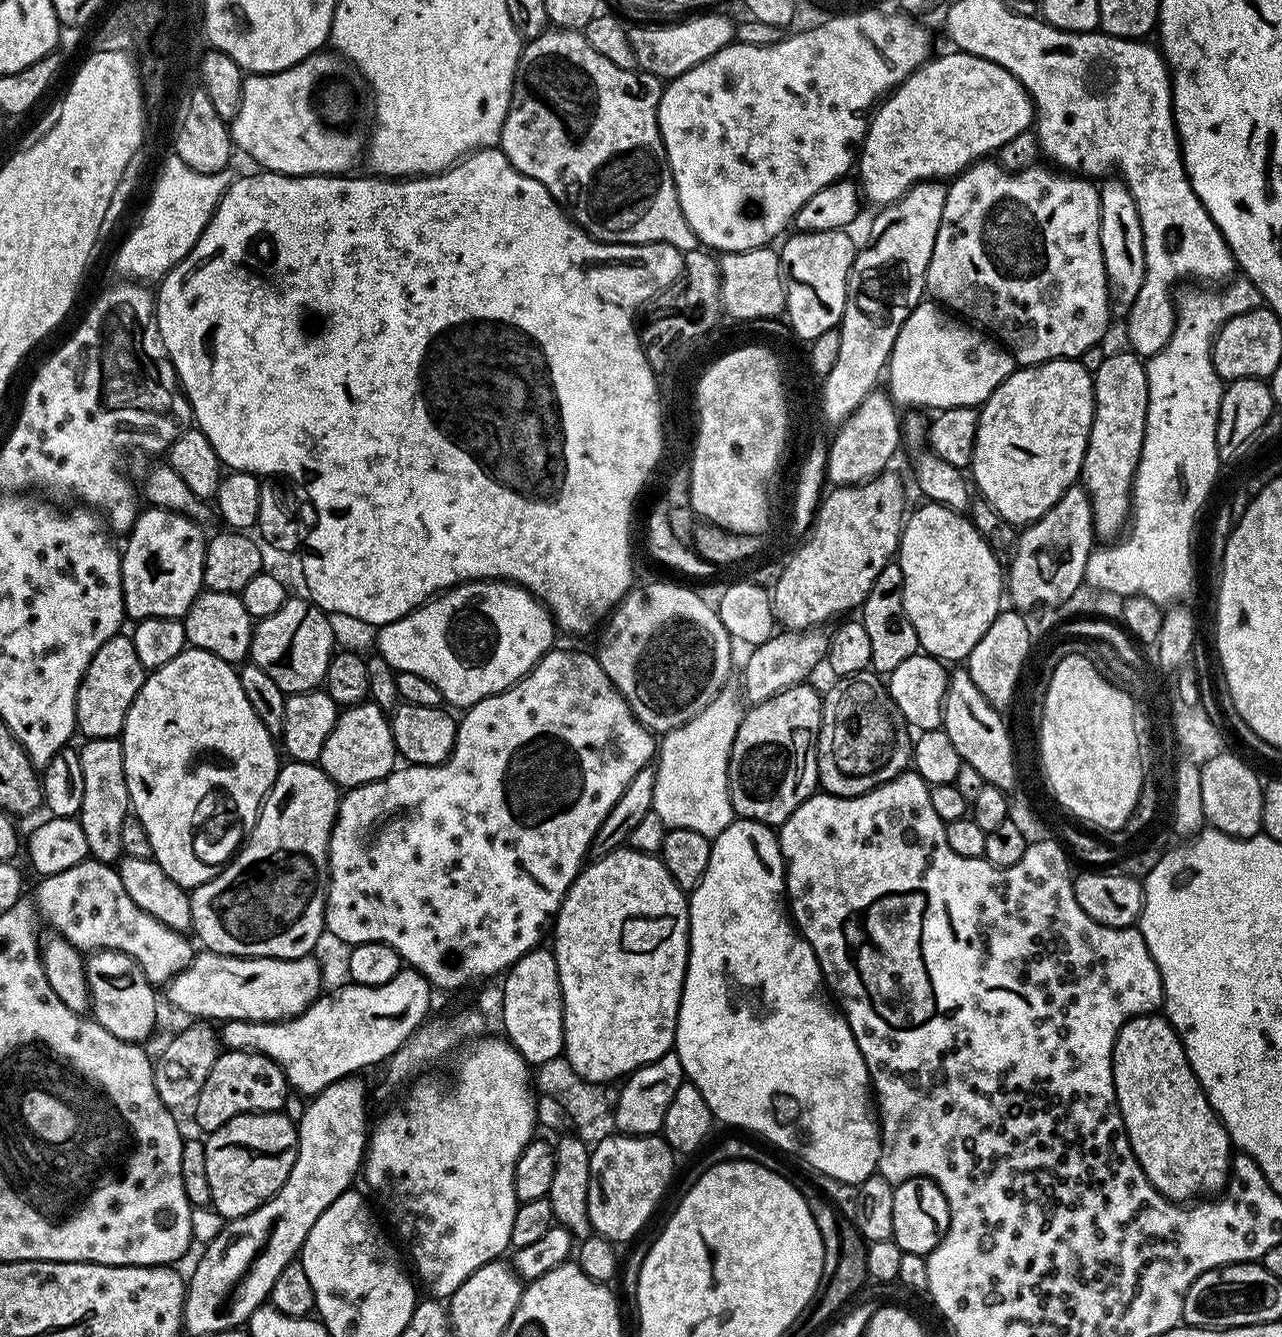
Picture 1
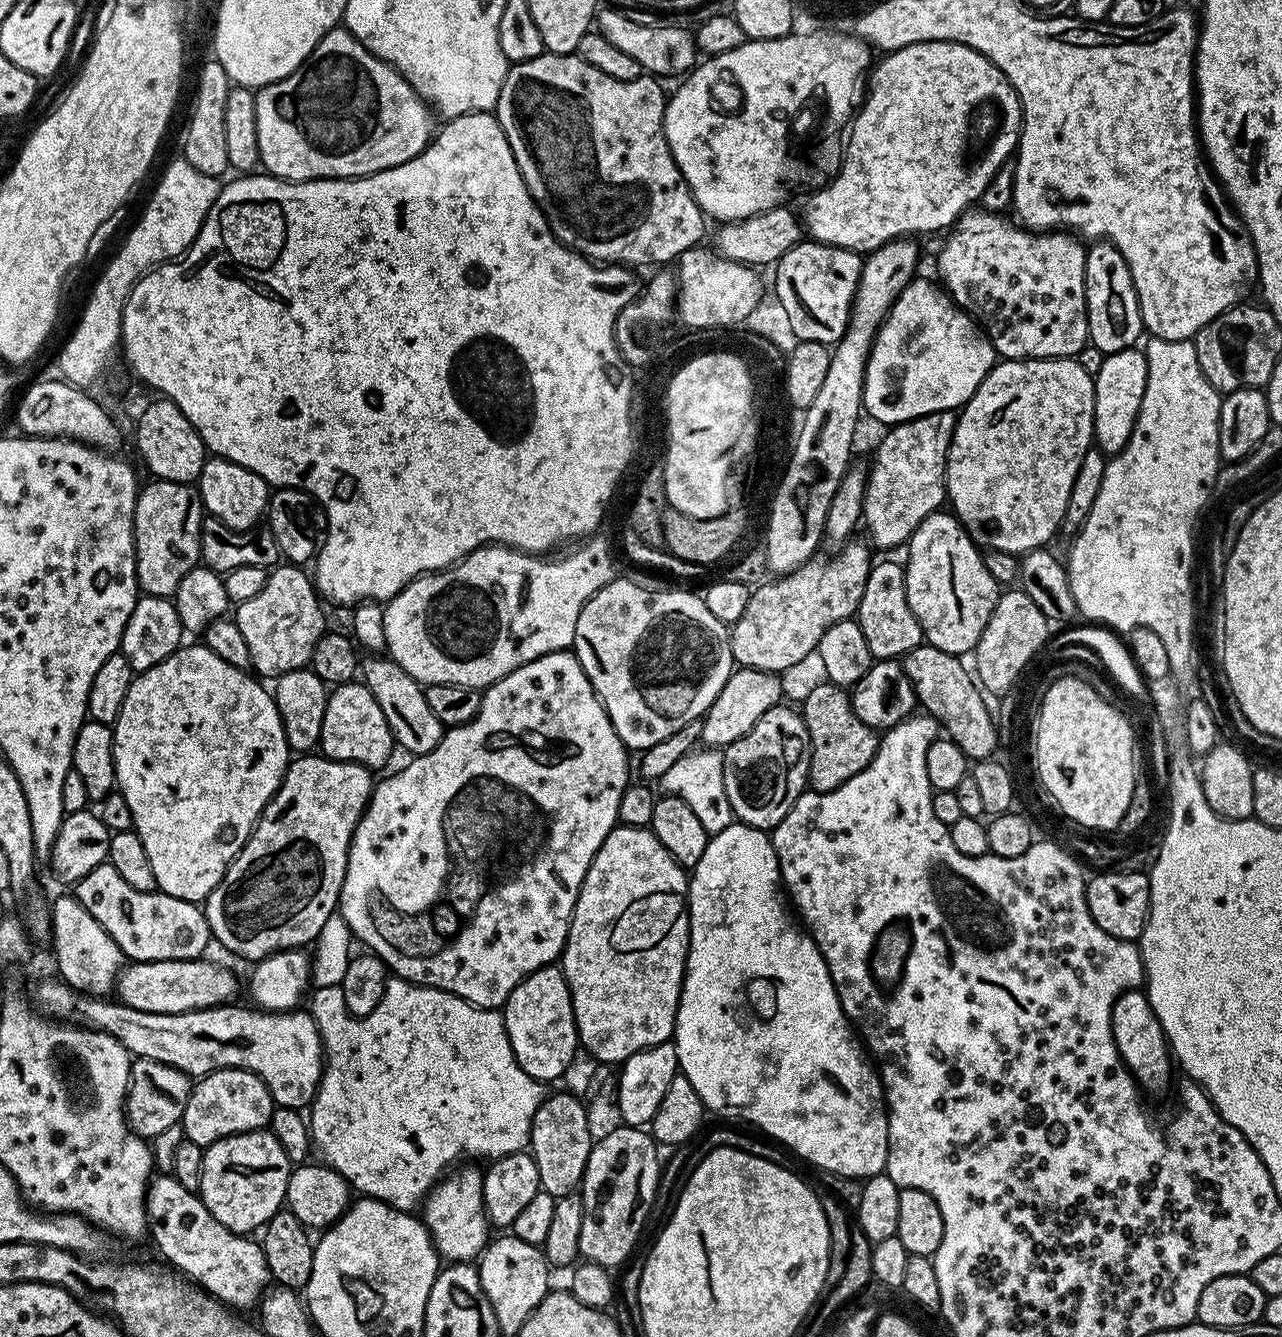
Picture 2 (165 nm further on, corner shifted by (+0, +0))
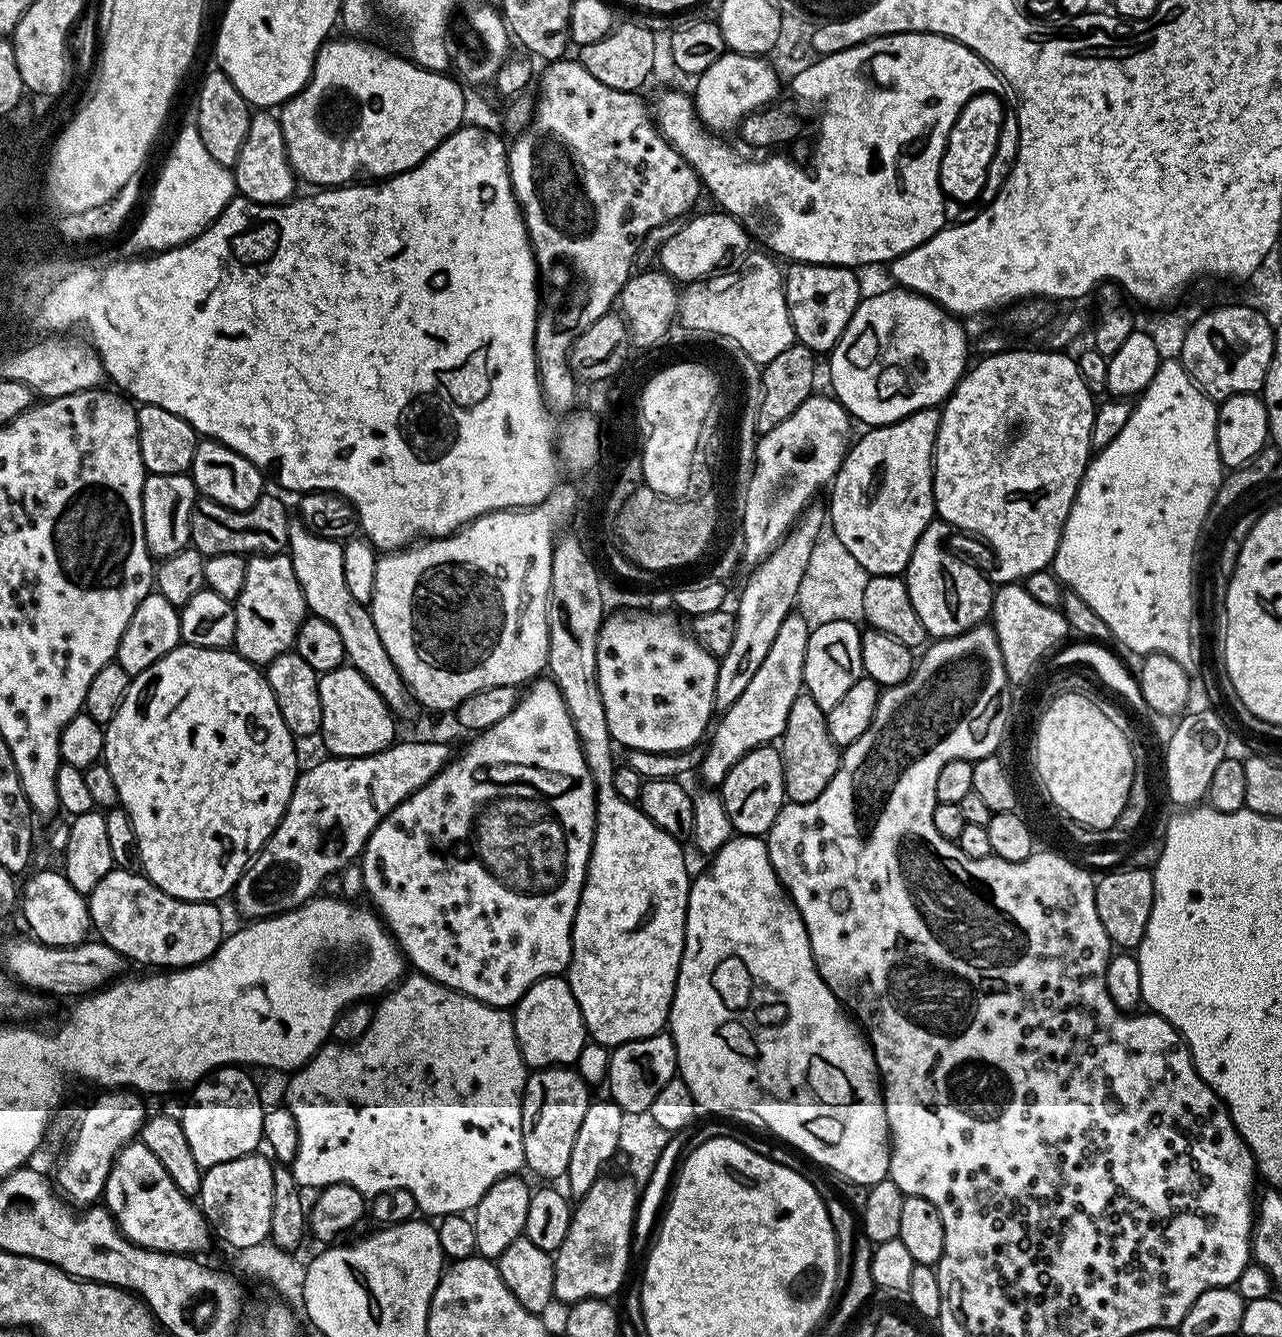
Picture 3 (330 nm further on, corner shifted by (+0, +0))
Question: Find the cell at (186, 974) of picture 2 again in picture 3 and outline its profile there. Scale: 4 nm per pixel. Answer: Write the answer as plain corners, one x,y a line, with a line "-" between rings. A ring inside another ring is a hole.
27,938
14,941
5,950
2,968
13,980
29,990
51,994
53,997
78,998
111,984
125,971
124,964
126,965
125,957
111,943
96,938
69,948
52,948
36,939

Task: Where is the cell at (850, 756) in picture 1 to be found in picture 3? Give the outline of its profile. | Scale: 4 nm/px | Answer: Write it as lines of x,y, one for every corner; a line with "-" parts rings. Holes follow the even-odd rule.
807,690
801,691
800,696
794,698
794,706
790,706
790,718
786,718
786,730
779,741
778,747
780,749
780,757
784,762
785,797
793,804
814,802
814,798
818,798
818,794
822,794
822,790
826,790
830,778
834,778
834,774
840,768
842,752
830,738
828,717
822,710
822,706
818,706
818,702
814,702
814,698

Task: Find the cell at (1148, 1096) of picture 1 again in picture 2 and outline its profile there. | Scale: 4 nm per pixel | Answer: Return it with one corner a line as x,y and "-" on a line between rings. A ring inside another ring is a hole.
1143,991
1124,992
1112,1007
1112,1037
1120,1059
1145,1093
1164,1092
1172,1080
1174,1060
1162,1026

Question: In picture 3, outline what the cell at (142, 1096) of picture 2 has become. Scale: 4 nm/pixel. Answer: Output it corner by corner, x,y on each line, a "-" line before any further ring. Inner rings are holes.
104,1090
99,1095
81,1114
80,1121
76,1124
76,1133
56,1168
56,1180
54,1176
59,1195
80,1210
95,1205
103,1197
113,1160
121,1149
139,1137
144,1121
150,1115
149,1109
144,1109
144,1104
140,1101
143,1099
131,1090

